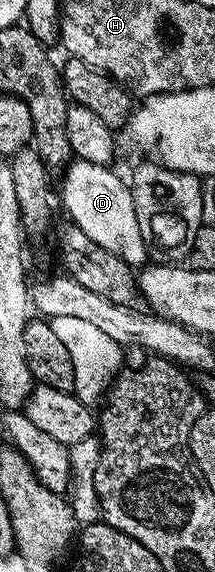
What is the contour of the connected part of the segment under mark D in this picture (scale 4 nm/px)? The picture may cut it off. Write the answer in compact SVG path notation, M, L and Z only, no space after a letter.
M72 159L62 173L63 208L71 215L70 223L81 226L97 246L109 250L109 254L117 254L117 258L132 266L146 265L149 248L139 232L133 194L128 181L111 170L104 164Z

